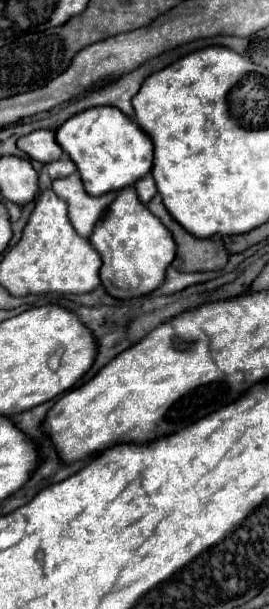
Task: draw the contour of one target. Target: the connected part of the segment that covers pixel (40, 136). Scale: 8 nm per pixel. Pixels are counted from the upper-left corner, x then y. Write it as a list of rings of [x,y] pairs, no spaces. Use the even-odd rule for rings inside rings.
[[[38,129],[30,135],[20,137],[18,149],[22,149],[30,159],[36,159],[40,163],[52,163],[62,157],[62,147],[56,143],[54,131],[50,129]]]

